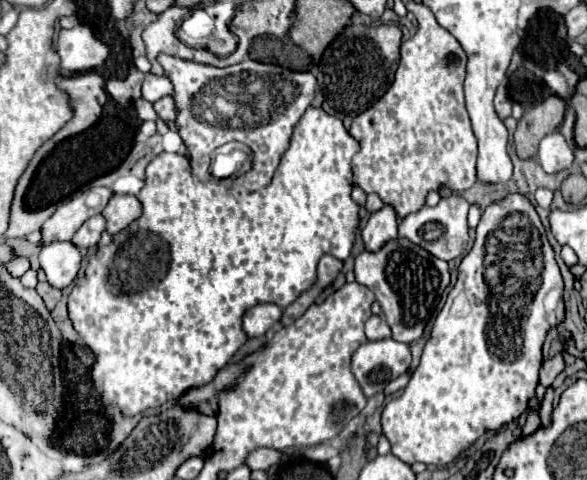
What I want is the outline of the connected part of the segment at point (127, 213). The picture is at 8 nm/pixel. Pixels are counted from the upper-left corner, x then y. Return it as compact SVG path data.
M111 196L109 204L103 210L103 218L107 220L107 232L113 236L127 228L133 220L141 216L141 202L135 196Z

